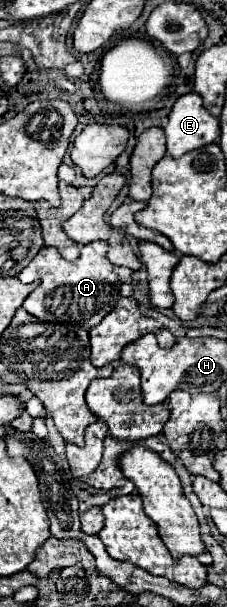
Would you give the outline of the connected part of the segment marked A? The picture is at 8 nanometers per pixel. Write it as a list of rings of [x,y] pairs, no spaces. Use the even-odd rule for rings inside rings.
[[[93,241],[83,245],[81,257],[71,263],[65,261],[51,247],[43,247],[33,261],[17,275],[23,283],[41,281],[39,287],[23,301],[23,309],[41,321],[57,321],[61,325],[95,327],[119,301],[119,279],[107,259],[107,241]]]

